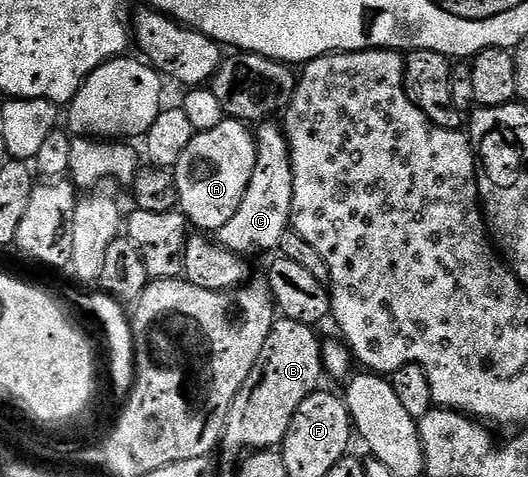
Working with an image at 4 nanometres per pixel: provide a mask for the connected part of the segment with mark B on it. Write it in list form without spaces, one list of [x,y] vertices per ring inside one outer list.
[[[283,318],[277,319],[272,326],[272,333],[266,338],[266,342],[262,346],[262,354],[258,354],[258,362],[254,366],[254,370],[250,374],[250,378],[246,378],[244,389],[234,398],[234,402],[228,407],[228,417],[224,423],[224,434],[222,437],[222,452],[228,456],[243,457],[245,454],[253,450],[272,450],[277,446],[283,445],[286,438],[286,430],[290,430],[290,422],[294,418],[294,414],[298,410],[298,406],[302,406],[302,402],[306,402],[306,398],[310,398],[310,394],[314,394],[321,387],[320,379],[325,379],[324,371],[324,345],[322,336],[319,336],[317,329],[311,324],[303,324],[302,322],[294,322]]]

